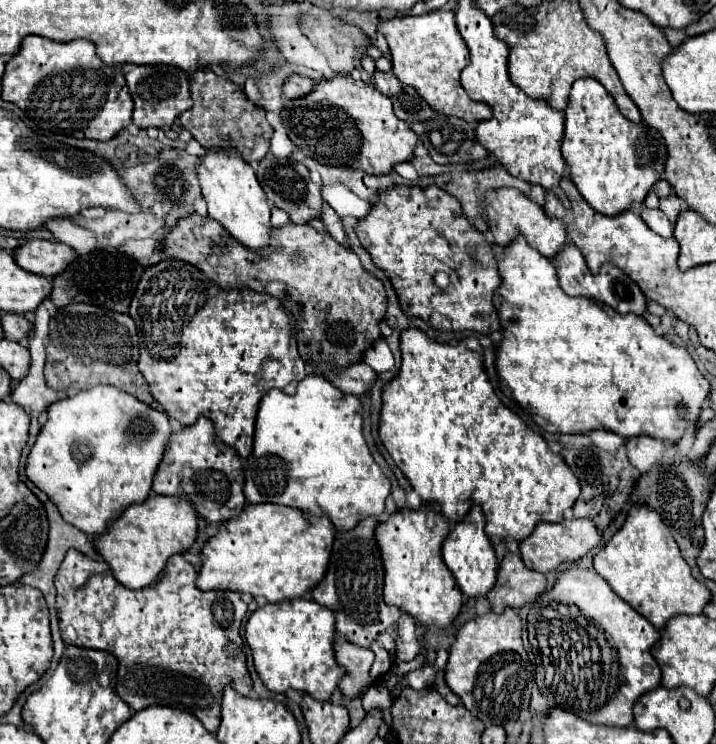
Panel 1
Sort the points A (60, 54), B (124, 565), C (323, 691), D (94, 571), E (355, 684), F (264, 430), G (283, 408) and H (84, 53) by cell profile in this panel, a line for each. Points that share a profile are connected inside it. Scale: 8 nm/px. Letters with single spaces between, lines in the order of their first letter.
A H
B
C
D
E
F G

